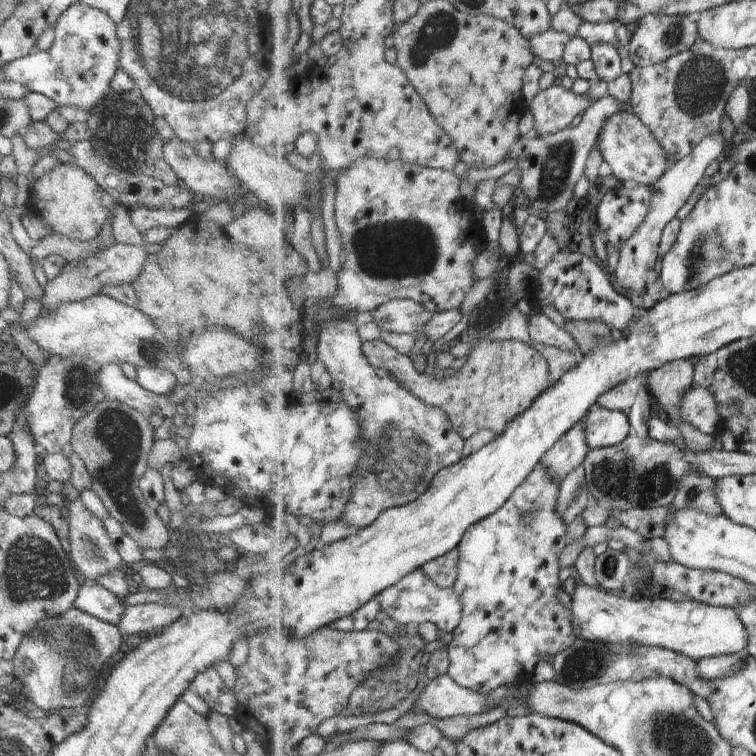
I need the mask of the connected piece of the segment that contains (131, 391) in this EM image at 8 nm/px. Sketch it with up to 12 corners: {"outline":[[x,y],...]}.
{"outline":[[102,365],[98,382],[106,399],[145,417],[179,411],[165,395],[146,391],[118,365]]}

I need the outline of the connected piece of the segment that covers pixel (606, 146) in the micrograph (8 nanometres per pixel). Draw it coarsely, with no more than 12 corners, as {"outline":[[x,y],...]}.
{"outline":[[629,107],[597,147],[622,182],[654,186],[671,154]]}

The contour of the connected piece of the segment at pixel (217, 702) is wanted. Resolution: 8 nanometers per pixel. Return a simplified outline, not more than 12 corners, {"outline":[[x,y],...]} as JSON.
{"outline":[[214,667],[189,689],[226,716],[237,714],[237,700]]}

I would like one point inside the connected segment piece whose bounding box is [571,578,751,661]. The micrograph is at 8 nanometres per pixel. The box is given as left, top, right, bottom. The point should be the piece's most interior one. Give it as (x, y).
(700, 630)

